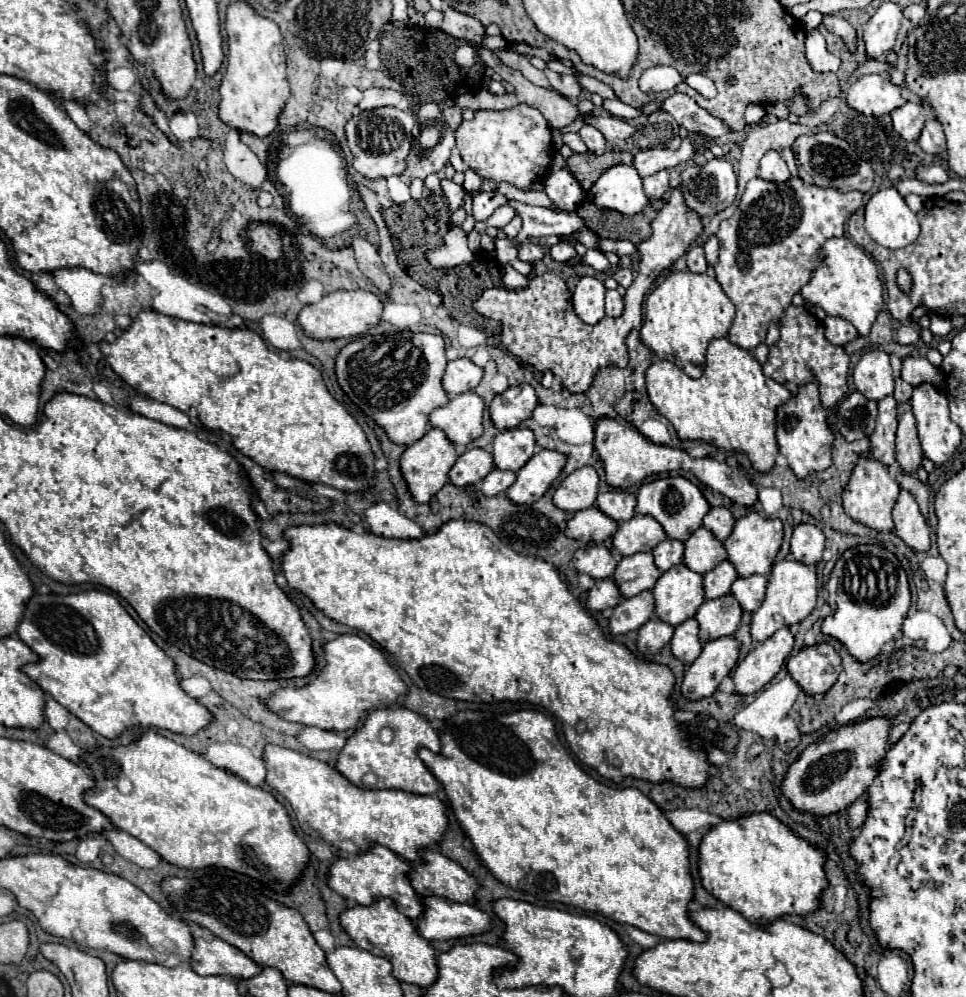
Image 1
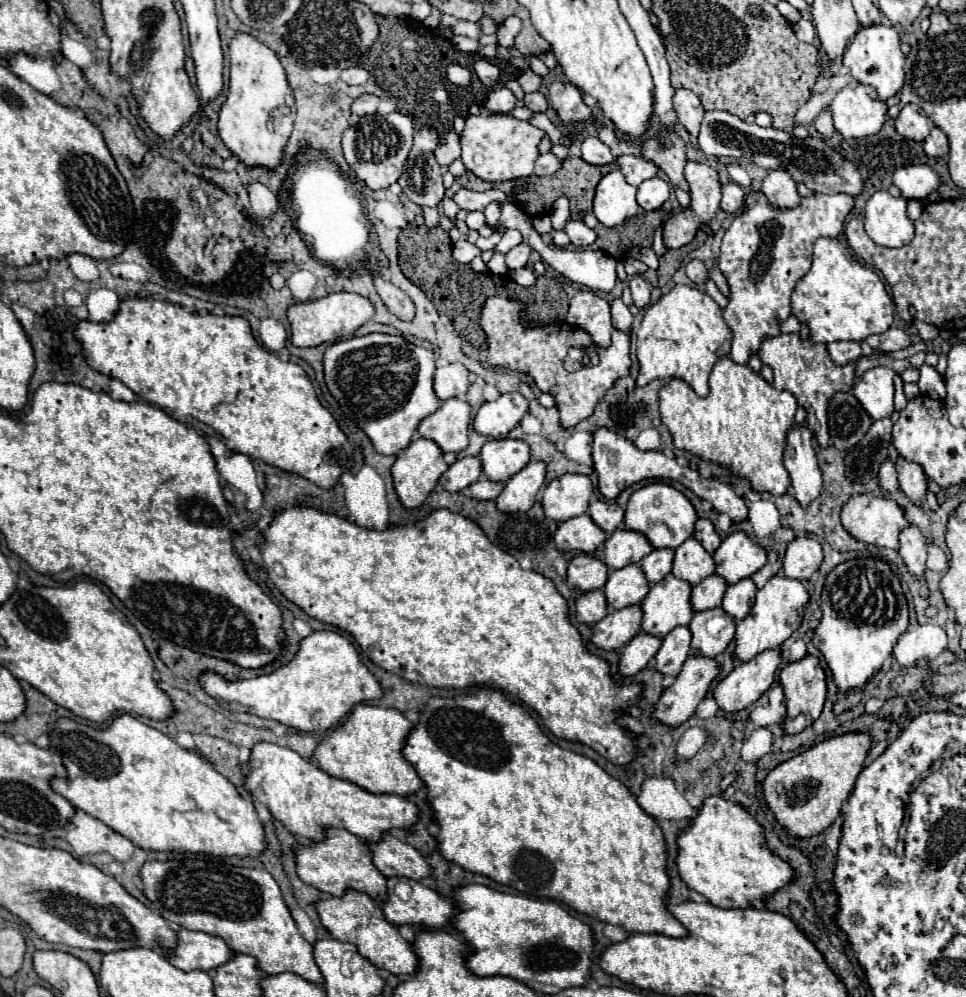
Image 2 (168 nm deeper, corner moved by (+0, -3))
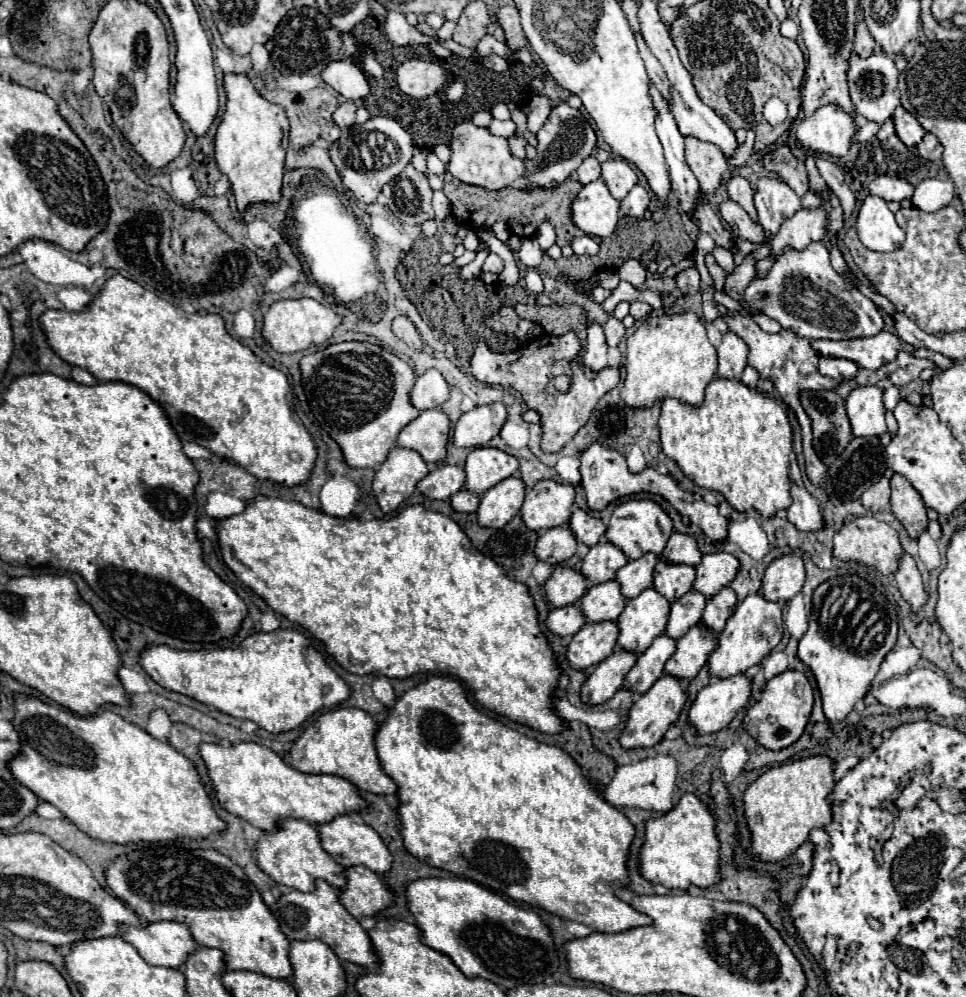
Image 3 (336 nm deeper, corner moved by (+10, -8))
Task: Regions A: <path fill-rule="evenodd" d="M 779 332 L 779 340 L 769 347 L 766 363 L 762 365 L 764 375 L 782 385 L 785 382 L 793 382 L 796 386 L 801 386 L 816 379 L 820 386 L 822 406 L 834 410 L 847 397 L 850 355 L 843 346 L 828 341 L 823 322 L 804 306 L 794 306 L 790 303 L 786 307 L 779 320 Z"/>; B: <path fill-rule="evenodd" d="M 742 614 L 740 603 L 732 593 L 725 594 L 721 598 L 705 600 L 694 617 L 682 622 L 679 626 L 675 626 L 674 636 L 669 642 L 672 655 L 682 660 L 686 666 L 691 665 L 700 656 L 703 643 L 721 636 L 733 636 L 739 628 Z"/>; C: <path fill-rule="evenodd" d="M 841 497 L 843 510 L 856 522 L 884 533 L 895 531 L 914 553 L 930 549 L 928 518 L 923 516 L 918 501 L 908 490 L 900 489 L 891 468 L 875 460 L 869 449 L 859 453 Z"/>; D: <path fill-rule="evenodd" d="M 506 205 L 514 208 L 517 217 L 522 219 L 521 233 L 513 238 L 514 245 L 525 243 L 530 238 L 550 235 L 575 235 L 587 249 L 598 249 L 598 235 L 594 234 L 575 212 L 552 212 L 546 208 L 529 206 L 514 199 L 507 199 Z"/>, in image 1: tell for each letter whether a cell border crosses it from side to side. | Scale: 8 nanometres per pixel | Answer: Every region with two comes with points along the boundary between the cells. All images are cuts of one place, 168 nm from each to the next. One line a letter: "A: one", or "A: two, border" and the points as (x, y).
A: one
B: two, border (692, 617), (699, 626), (698, 637), (703, 642)
C: two, border (900, 489), (890, 508), (890, 515), (895, 530)
D: one

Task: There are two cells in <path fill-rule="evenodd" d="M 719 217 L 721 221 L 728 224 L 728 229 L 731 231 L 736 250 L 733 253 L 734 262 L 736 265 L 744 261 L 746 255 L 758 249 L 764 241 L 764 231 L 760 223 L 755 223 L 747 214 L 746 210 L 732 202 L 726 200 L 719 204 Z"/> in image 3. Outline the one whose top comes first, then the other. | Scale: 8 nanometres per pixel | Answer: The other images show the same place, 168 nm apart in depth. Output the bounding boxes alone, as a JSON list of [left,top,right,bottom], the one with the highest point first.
[[719,199,765,243],[731,236,763,265]]

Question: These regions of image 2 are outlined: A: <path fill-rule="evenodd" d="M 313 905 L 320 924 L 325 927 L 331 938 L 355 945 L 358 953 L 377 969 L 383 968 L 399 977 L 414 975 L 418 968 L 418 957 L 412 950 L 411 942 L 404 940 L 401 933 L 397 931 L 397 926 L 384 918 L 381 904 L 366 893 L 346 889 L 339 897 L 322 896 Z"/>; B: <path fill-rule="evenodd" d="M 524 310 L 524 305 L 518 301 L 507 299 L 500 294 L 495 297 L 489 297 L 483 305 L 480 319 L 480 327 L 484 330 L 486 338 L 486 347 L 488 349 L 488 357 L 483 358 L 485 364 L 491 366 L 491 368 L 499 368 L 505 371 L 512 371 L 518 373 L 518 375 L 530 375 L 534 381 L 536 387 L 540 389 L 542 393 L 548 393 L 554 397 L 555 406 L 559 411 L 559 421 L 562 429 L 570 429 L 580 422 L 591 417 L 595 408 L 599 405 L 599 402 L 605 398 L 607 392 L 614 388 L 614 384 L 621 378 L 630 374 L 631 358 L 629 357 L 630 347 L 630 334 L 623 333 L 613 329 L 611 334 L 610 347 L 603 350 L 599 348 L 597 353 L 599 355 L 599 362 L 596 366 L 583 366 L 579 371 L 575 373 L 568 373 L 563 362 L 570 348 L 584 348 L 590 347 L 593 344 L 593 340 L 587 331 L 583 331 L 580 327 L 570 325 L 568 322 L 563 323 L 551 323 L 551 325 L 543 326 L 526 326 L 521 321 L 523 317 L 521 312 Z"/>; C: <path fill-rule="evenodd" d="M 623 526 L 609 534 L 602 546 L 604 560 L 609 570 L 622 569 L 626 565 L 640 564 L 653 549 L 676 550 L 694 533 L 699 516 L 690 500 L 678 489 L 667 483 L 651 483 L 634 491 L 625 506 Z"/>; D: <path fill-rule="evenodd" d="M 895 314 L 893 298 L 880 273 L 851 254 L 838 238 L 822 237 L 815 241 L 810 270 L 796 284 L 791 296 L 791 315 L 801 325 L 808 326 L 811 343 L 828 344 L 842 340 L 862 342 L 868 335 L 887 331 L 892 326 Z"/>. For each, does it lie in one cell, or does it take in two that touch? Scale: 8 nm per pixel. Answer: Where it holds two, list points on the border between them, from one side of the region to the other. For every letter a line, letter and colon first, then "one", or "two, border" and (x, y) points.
A: one
B: one
C: two, border (622, 527), (639, 532), (653, 548)
D: one

